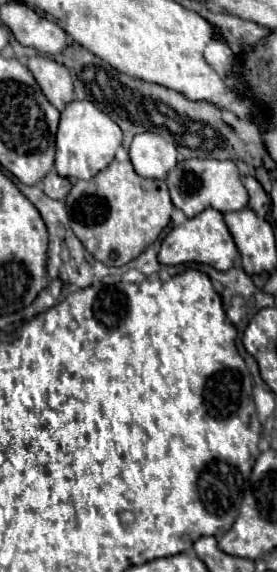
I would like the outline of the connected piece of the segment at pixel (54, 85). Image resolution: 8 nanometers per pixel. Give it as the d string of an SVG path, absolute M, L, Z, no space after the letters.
M33 56L29 58L27 68L33 72L37 84L41 86L47 100L57 108L65 110L65 106L75 98L73 96L73 82L69 70L47 56Z

